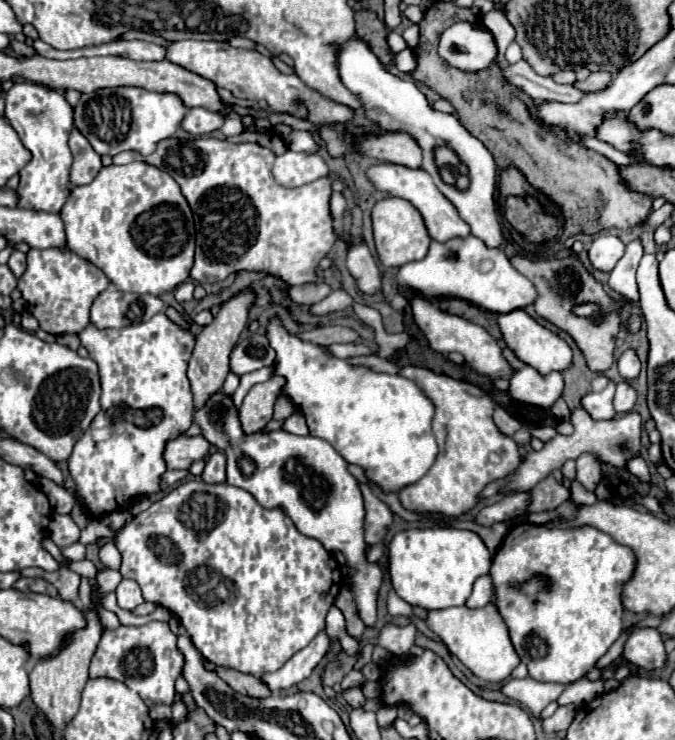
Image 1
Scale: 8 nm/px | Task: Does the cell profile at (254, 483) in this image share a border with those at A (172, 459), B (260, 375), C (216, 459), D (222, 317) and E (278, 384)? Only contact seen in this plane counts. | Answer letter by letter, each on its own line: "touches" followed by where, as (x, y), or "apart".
A: touches (205, 438)
B: touches (233, 401)
C: touches (225, 462)
D: touches (207, 398)
E: touches (242, 425)

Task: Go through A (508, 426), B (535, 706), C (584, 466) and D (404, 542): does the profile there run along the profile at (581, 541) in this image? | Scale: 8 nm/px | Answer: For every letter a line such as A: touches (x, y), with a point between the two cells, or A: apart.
A: apart
B: touches (545, 682)
C: apart
D: touches (491, 564)

